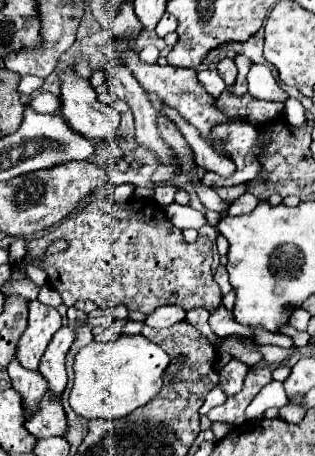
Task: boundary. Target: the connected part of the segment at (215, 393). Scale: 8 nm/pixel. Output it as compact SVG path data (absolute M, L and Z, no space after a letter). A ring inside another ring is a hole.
M217 386L217 388L213 388L209 394L207 394L207 400L203 402L203 406L201 406L201 410L199 410L199 414L201 416L205 416L213 406L219 406L219 404L223 404L227 400L227 396L225 396L225 392Z

